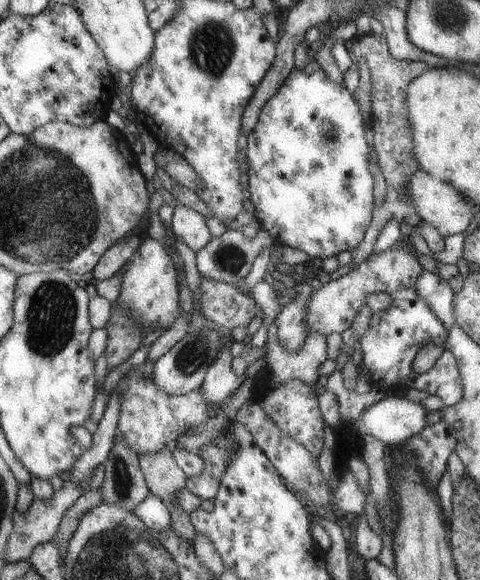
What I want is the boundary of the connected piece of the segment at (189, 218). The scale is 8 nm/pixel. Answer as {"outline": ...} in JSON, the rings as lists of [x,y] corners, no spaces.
{"outline":[[[175,203],[170,221],[168,227],[173,235],[194,253],[209,243],[211,235],[206,227],[205,219],[196,211]]]}

